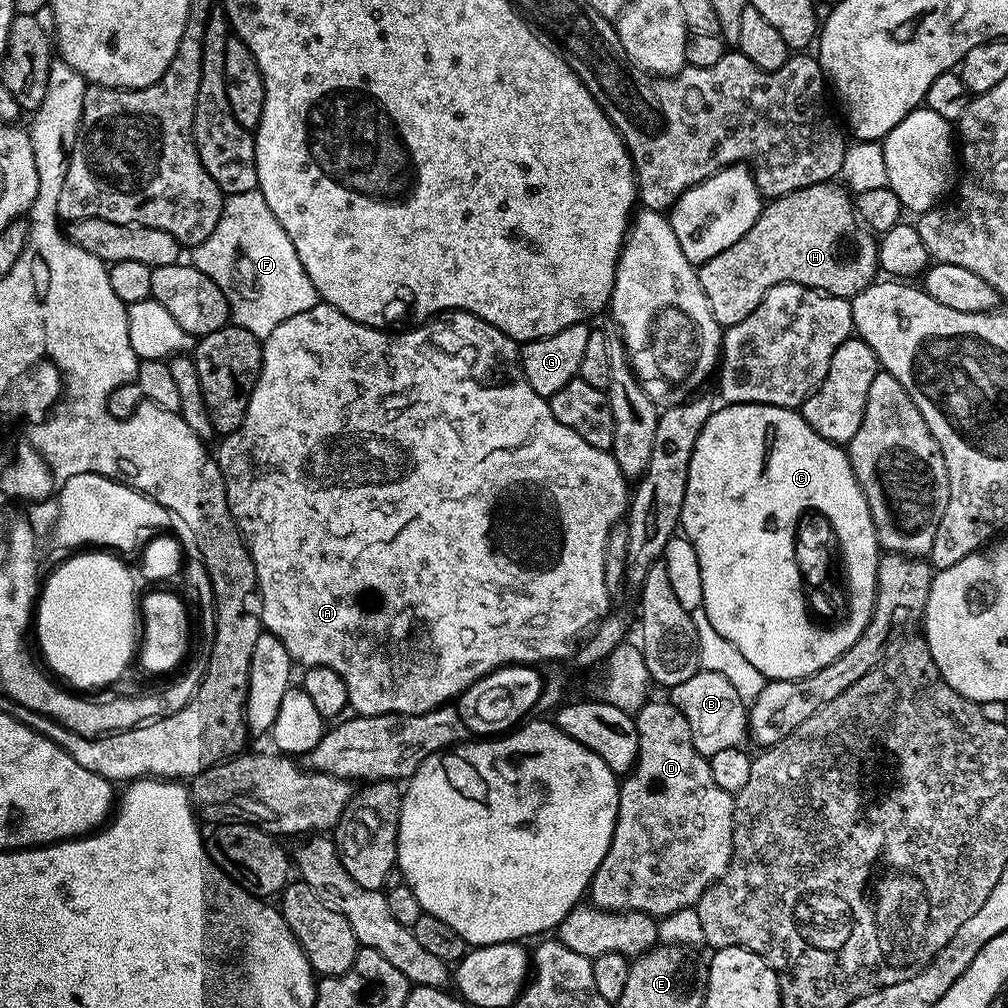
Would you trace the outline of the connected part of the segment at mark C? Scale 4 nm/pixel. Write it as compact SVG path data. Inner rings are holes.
M724 404L717 407L712 417L706 422L706 426L702 426L702 434L698 434L698 442L694 442L694 454L690 458L690 466L688 467L686 498L682 502L680 528L698 554L698 566L702 566L702 594L711 625L718 630L718 634L722 634L723 638L726 638L727 642L733 643L739 653L755 669L760 670L768 680L801 680L813 672L830 666L830 662L834 662L838 656L846 654L846 650L850 650L850 646L854 646L854 642L858 642L861 630L868 623L868 618L874 614L876 587L878 586L878 560L882 555L882 549L872 525L872 515L868 509L864 491L860 489L860 484L856 480L852 463L848 461L847 451L841 445L814 434L814 430L810 430L810 426L799 411L779 408L773 404ZM804 504L816 504L816 508L824 508L824 512L828 512L828 516L832 516L832 524L836 524L836 529L840 531L840 540L844 540L844 556L848 556L848 573L852 576L852 604L848 608L848 615L831 626L821 626L812 619L808 611L808 603L804 600L804 587L800 581L800 571L798 565L794 563L798 537L796 531L792 529L792 520L798 520L798 513L800 508L804 508Z

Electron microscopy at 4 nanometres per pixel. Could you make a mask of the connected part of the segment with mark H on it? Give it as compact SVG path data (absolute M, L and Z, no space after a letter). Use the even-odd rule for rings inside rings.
M832 182L815 184L769 199L761 207L760 217L746 235L738 238L734 246L722 250L722 254L714 254L714 258L699 265L702 290L710 302L714 318L721 326L729 328L742 322L742 318L753 312L758 302L762 302L765 294L779 284L801 284L807 288L817 288L819 292L829 292L832 296L851 298L877 279L880 263L877 241L871 231L862 227L853 197L843 187L836 186Z

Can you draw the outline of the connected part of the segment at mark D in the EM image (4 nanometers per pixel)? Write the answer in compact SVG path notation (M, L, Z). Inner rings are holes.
M649 699L648 703L634 716L640 753L636 759L636 765L623 777L620 784L620 801L615 808L616 825L610 842L610 850L606 850L606 858L602 858L602 866L598 866L590 885L591 903L606 912L644 912L648 916L663 918L683 908L693 907L707 888L717 883L720 877L728 871L728 864L732 860L732 835L734 834L734 810L736 809L733 793L722 790L722 786L718 786L718 782L714 782L714 774L710 774L708 757L703 756L694 746L694 738L690 734L690 722L686 722L682 710L678 710L675 704L667 699L664 700Z

